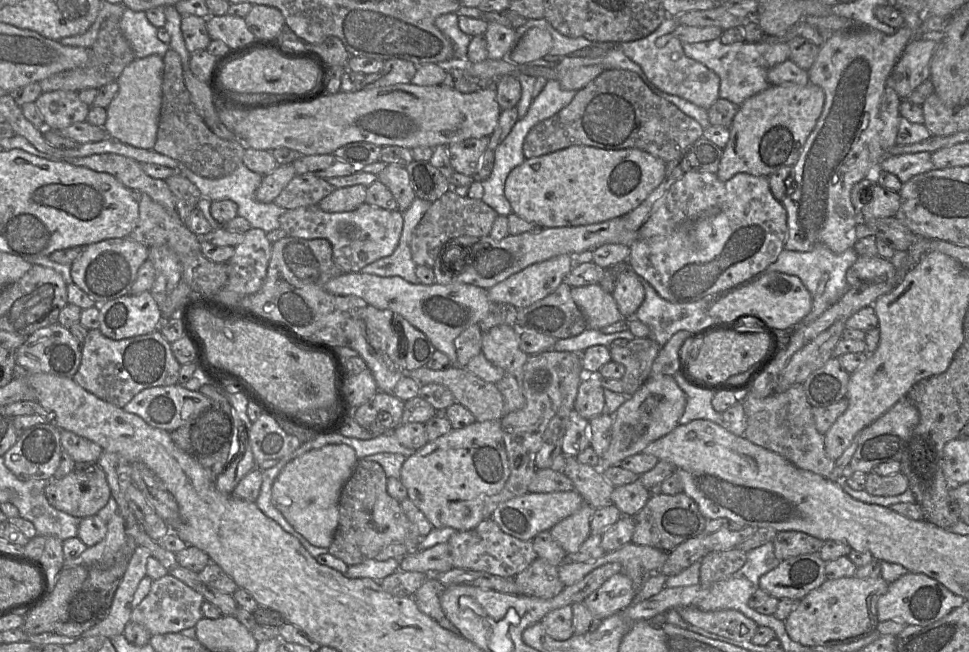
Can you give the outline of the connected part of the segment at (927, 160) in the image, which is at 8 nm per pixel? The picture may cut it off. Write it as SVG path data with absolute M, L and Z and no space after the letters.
M917 152L895 156L884 156L878 165L878 170L896 175L902 183L913 176L933 169L932 152Z

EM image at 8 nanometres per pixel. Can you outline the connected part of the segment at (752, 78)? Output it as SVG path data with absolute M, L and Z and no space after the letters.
M715 39L682 43L682 47L687 57L700 62L719 77L719 98L728 100L736 106L766 90L770 86L767 81L768 71L789 59L790 55L788 42L774 44L741 42L725 45L719 39Z

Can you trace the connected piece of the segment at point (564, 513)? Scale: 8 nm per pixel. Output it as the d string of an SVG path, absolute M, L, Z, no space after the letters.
M575 490L531 493L511 498L500 503L492 514L492 519L501 530L520 540L532 540L540 532L550 530L561 520L575 513L583 504L583 497Z

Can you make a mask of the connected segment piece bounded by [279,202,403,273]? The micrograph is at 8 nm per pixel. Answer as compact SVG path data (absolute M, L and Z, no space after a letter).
M368 203L347 212L329 213L318 205L285 209L279 217L280 228L288 236L302 239L326 239L332 247L334 263L344 273L360 272L366 265L391 255L396 249L403 229L403 212L387 210Z

